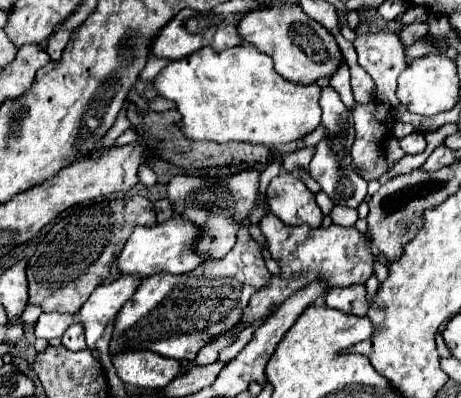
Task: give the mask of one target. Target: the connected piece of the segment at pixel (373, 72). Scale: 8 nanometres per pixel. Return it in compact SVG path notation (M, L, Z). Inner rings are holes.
M373 33L373 35L355 35L355 51L359 65L373 77L377 91L375 99L399 107L395 97L397 77L407 67L403 55L403 43L397 33Z

